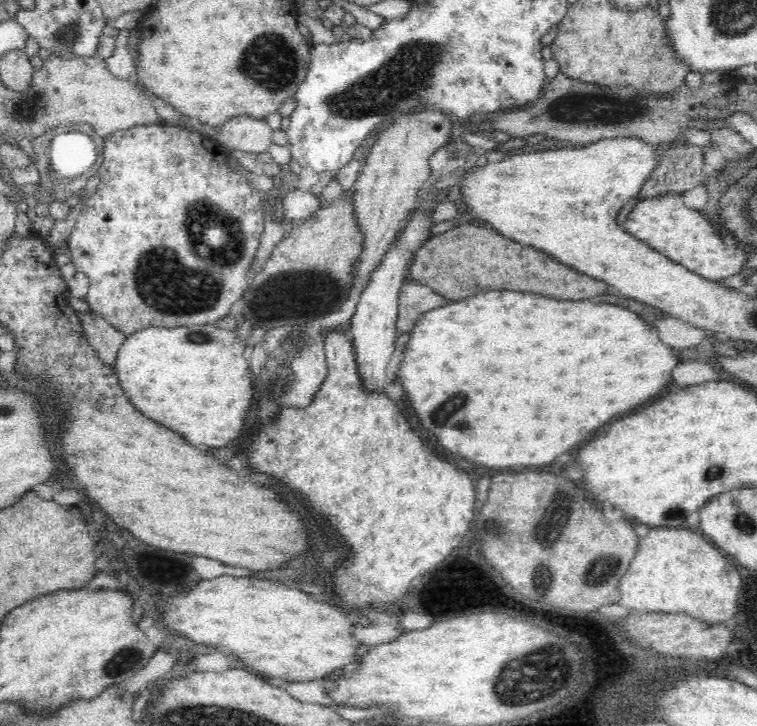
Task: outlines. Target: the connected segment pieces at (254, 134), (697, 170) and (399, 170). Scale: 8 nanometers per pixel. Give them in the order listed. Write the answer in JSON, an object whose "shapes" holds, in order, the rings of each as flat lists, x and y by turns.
{"shapes":[[[240,115,222,124,216,139,229,150,260,153,268,151,272,144,272,131,265,119]],[[682,139,671,143,663,147,662,152,658,154,658,166,643,184,638,199,644,201,666,193,682,194,696,186,705,186,708,178,704,177,702,172,704,172,704,151,700,147]],[[420,105,415,111,388,124,387,128,379,132,377,141,369,148,364,149,364,163,352,187,354,190,354,215,359,223,360,231,364,233,362,255,354,264,354,280,362,280,362,284,366,286,373,270,388,254,389,248,400,232,400,225,405,224,410,217,411,208,417,204,417,195,423,192,424,182,430,176,430,156,438,148,446,145,461,125,458,118,442,113,440,109,434,109,432,105]]]}

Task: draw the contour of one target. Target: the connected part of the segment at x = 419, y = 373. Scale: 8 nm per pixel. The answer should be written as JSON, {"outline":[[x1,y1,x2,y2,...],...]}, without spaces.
{"outline":[[490,290,490,292,486,292,486,294,476,294,476,296,470,296,470,298,466,298,466,300,460,300,460,302,454,302,454,304,448,304,448,306,440,306,440,308,436,308,436,310,430,310,430,312,425,312,418,318,418,320,414,324,413,330,410,332,409,341,406,344,406,348,404,350,403,362,398,366,398,370,396,372,396,378,398,381,402,382,402,386,404,386,404,390,406,390,406,394,410,396,410,404,412,404,412,408,416,410,416,414,420,416,420,420,422,420,422,426,426,428,426,430,430,430,438,440,440,440,440,444,442,444,442,448,446,448,446,450,450,450,450,452,454,452,454,454,460,454,462,458,466,458,466,460,474,460,474,462,478,462,478,464,484,464,484,466,492,466,492,468,510,468,510,466,538,466,538,464,550,464,550,462,554,462,556,458,558,458,558,454,564,454,564,452,568,452,568,450,572,450,574,446,578,446,580,442,584,442,584,440,588,440,588,438,592,438,594,434,596,434,596,430,600,428,600,426,604,426,604,424,608,424,610,420,614,420,616,416,620,416,620,414,628,414,628,412,632,412,634,408,638,408,638,406,642,406,644,402,648,402,648,400,654,400,668,384,670,384,670,380,672,380,672,372,670,370,674,370,678,363,680,363,680,358,672,352,672,348,665,344,660,340,660,336,656,334,656,330,654,328,650,328,636,312,632,310,628,310,628,308,622,308,622,306,616,306,616,304,596,304,596,302,590,302,590,300,556,300,556,298,548,298,548,296,538,296,538,294,532,294,532,292,512,292,512,290]]}

